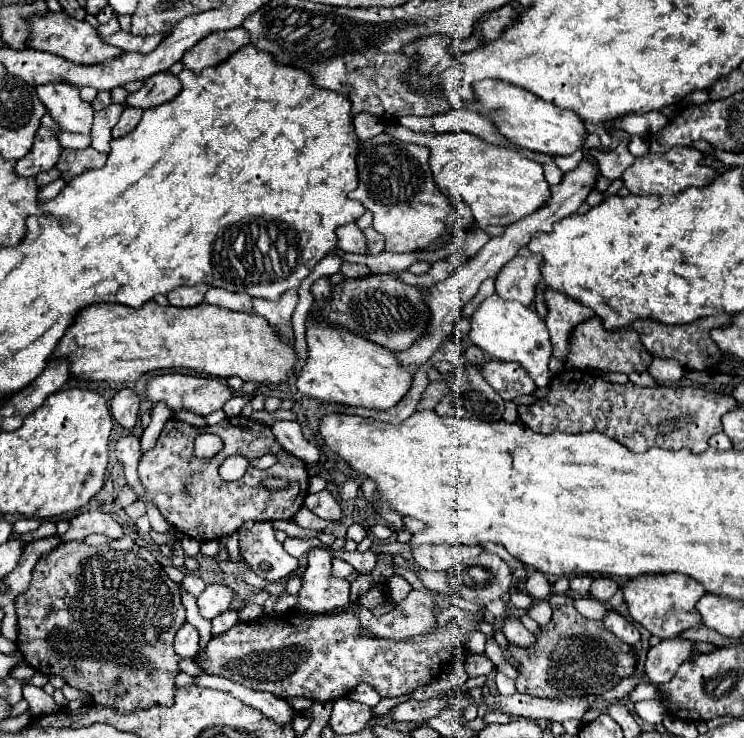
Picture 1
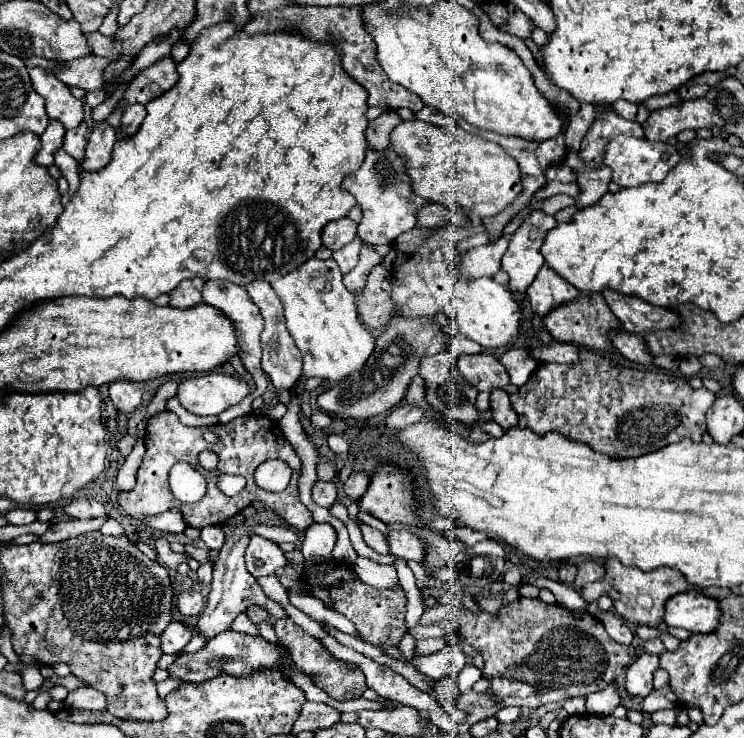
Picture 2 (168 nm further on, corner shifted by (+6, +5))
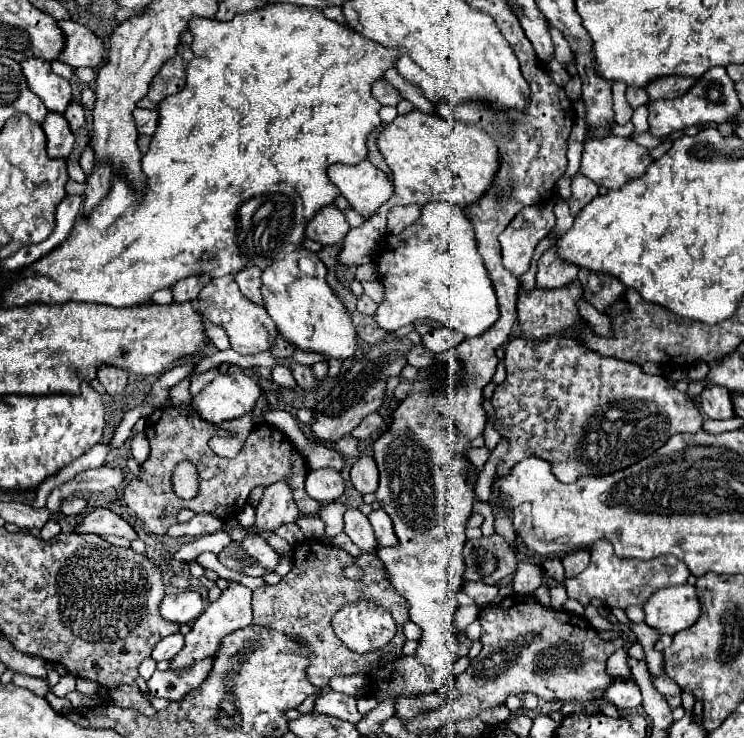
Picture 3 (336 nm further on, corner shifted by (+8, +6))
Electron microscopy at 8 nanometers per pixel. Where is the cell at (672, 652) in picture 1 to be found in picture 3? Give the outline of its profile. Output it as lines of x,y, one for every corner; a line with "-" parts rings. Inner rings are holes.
615,679
607,691
603,693
603,697
599,699
601,703
613,703
619,711
631,711
635,707
641,705
643,697
641,697
641,689
633,679

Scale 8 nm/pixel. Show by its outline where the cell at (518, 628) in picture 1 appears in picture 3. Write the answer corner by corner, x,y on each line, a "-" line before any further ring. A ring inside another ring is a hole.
465,581
463,583
463,591
475,601
477,607
485,607
489,603
493,603
493,599
499,595
499,587
497,585
483,585
483,583
473,583
473,581

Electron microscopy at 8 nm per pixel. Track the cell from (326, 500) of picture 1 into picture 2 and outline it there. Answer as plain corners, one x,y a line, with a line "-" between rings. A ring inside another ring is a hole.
317,480
311,488
311,494
313,494
313,500
315,504
319,506
325,506
325,508
331,508
335,498
337,498
337,484
331,480
331,482
323,482
323,480

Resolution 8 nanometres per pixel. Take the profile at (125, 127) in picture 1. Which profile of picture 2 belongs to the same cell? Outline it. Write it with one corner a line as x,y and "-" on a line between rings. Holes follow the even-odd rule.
143,104
125,106
123,118
121,118
121,122
123,122
123,132
125,132
127,136
133,136
133,134
139,130
139,126
143,124
143,118
145,118
145,116
147,116
147,114
145,114
145,106
143,106

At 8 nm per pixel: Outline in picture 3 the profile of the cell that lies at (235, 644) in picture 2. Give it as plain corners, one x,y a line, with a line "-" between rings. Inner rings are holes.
205,657
185,669
167,669
167,671
157,669
153,677
147,681
149,693
153,697
165,697
165,699
177,701
185,693
197,689
203,683
203,679
213,669
213,661
215,657

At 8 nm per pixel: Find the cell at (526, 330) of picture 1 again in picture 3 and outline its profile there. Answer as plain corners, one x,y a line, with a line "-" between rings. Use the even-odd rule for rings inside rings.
447,201
423,205
421,219
415,225
399,235
383,235
379,245
373,261
377,259
381,269
385,297
379,303
375,321
385,331
397,331
415,319
433,319
465,337
479,337
499,319
493,283
477,253
473,225
461,207

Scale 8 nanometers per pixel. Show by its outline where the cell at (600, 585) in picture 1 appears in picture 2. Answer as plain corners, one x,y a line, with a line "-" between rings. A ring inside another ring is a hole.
585,560
585,562
581,562
581,564
577,566
577,576
575,576
573,588
579,590
579,588
583,588
585,584
603,578
603,574
605,574
603,564
599,564
599,562
591,562
591,560

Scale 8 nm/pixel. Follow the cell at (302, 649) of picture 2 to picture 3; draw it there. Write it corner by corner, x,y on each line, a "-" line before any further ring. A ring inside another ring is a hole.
305,539
295,545
293,551
293,569
277,585
265,585
253,591
253,625
275,629
303,645
309,651
309,667
305,671
307,679
319,689
329,689
329,681
335,675
369,675
373,669
385,667
387,661
391,663
399,659
405,643
403,623
409,621
409,603
391,585
385,565
379,561
379,557
373,553
351,557
347,551
333,545
323,545
319,539
-
347,565
361,567
365,575
357,581
345,577
343,569
-
353,601
373,601
383,605
393,615
397,633
387,645
377,651
357,653
341,643
333,631
331,617

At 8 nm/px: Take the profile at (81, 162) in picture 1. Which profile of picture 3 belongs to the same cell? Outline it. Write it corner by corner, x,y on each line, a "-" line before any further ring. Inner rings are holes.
71,101
69,111
65,111
65,119
69,121
69,127
75,133
77,129
81,129
85,125
85,111
83,111
83,107
79,103

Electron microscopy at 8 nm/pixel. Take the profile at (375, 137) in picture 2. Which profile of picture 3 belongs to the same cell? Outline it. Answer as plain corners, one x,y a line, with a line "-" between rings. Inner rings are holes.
381,123
379,127
375,127
371,133
369,133
369,137
367,137
367,149
369,149
369,161
375,165
375,167
379,167
381,171
383,171
391,181
393,180
391,170
389,169
387,163
385,163
385,159
381,157
381,153
379,153
379,149
377,149
377,145
375,145
375,141
377,141
377,135
383,131
383,127
385,127
385,123

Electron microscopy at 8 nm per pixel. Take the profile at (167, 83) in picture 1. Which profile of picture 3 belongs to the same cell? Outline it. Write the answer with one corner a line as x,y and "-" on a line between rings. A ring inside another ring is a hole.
179,45
177,53
171,59
167,59
159,69
159,73
153,77
149,85
149,93
137,103
137,107
155,111
159,101
181,91
185,85
185,69
191,59
193,59
193,51
187,45

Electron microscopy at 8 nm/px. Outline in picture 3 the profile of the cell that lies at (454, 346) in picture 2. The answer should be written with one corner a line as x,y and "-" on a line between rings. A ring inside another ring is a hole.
437,327
437,329
421,335
421,345
433,353
445,353
451,347
461,345
463,341
465,341
463,333
457,333
455,329
449,329
449,327

